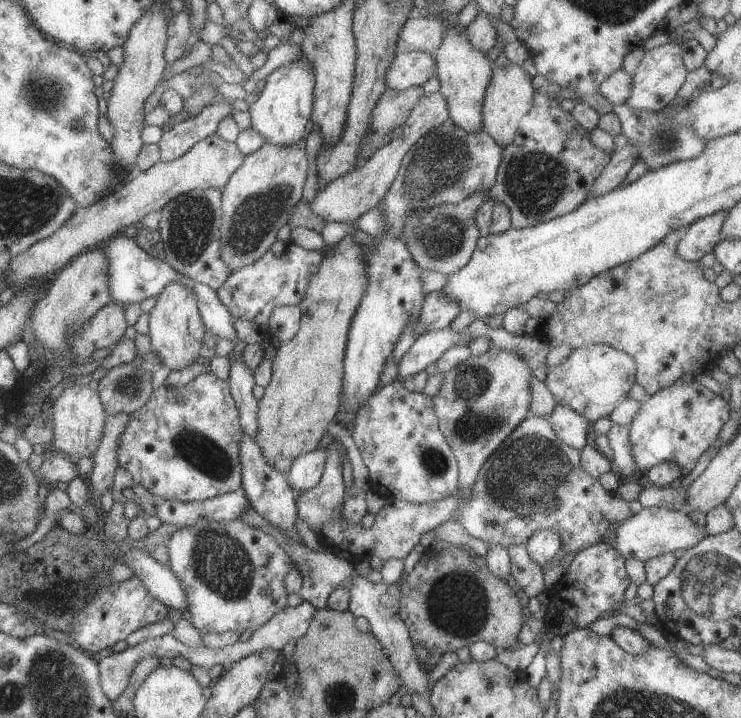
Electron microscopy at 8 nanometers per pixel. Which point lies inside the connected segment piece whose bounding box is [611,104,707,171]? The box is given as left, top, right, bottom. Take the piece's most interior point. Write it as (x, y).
(661, 138)

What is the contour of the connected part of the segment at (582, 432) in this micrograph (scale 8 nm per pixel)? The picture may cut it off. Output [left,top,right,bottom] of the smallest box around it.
[547,404,589,451]

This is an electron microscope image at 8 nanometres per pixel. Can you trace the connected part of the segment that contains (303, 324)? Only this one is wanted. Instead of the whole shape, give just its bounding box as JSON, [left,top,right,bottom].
[254,236,368,473]

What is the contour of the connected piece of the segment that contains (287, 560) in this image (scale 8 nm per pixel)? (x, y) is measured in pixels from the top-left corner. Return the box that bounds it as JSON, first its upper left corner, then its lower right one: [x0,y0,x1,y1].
[165,517,294,635]

